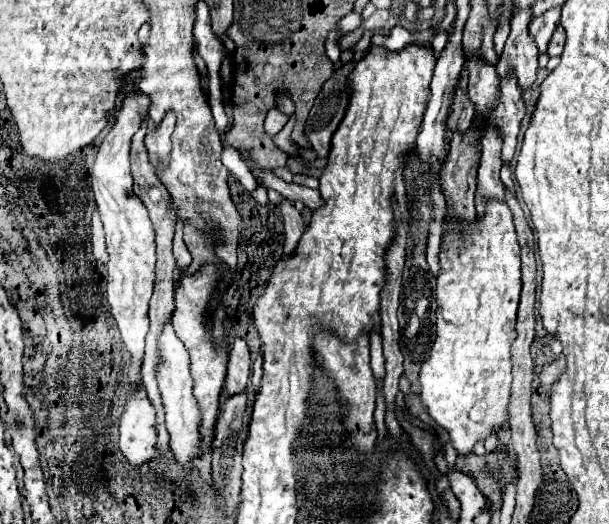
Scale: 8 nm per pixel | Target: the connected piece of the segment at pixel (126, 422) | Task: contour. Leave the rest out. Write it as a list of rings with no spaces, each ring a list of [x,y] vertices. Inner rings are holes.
[[[134,387],[126,409],[120,417],[120,451],[134,465],[142,465],[154,459],[156,431],[154,431],[154,407],[142,391]],[[132,451],[132,453],[128,453]]]

